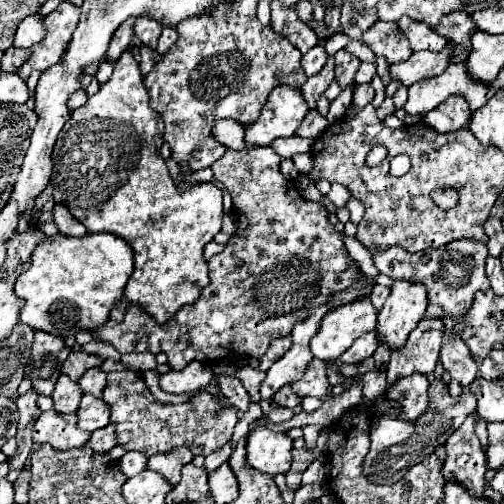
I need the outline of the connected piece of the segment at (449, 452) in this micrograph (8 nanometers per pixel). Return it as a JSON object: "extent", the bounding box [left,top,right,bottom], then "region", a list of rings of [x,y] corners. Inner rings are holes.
{"extent":[442,415,486,497],"region":[[[476,415],[468,417],[446,441],[446,459],[442,475],[466,487],[472,497],[482,497],[486,489],[486,457],[474,433]]]}

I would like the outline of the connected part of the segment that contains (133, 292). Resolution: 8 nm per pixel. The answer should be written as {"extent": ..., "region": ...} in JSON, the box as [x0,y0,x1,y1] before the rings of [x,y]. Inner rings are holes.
{"extent":[50,49,224,325],"region":[[[126,49],[122,53],[122,57],[114,63],[114,73],[112,77],[100,85],[100,91],[92,97],[88,97],[86,105],[76,109],[72,113],[72,117],[66,121],[62,133],[58,135],[58,141],[56,141],[56,147],[54,147],[54,171],[52,171],[52,177],[50,177],[50,185],[54,187],[54,201],[56,203],[62,203],[78,221],[82,221],[86,225],[86,229],[90,233],[114,233],[114,235],[120,235],[124,237],[132,251],[134,251],[134,273],[132,277],[128,279],[126,283],[126,289],[124,289],[124,295],[130,303],[136,303],[140,305],[150,317],[156,319],[156,323],[164,325],[168,319],[172,319],[174,313],[178,313],[178,309],[184,305],[184,303],[194,303],[198,297],[200,297],[200,291],[210,283],[208,279],[208,269],[206,269],[206,261],[204,261],[204,247],[214,239],[214,235],[220,231],[222,227],[222,215],[224,215],[224,209],[222,209],[222,191],[214,185],[214,183],[198,183],[194,185],[192,189],[178,189],[168,173],[168,167],[166,167],[166,161],[160,157],[160,145],[164,143],[164,121],[160,117],[160,113],[156,113],[152,107],[150,107],[150,101],[148,101],[148,93],[146,93],[146,87],[144,87],[144,81],[142,81],[142,73],[140,73],[140,67],[138,63],[134,61],[132,57],[132,51]]]}

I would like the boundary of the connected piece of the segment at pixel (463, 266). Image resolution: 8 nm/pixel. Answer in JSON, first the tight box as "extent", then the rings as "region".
{"extent":[374,239,490,321],"region":[[[458,239],[450,245],[428,249],[422,253],[408,253],[402,247],[390,247],[386,251],[374,253],[376,269],[392,279],[416,279],[428,289],[428,301],[434,305],[442,305],[454,321],[462,319],[462,315],[470,309],[476,291],[490,289],[490,281],[484,271],[484,259],[488,257],[486,243]]]}

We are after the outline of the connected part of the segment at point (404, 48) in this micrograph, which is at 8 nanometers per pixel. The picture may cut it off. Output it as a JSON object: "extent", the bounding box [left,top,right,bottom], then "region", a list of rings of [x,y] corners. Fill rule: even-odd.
{"extent":[364,21,412,63],"region":[[[378,21],[364,33],[364,41],[376,55],[384,55],[388,63],[406,61],[412,55],[410,43],[406,41],[406,35],[398,29],[396,23]]]}

